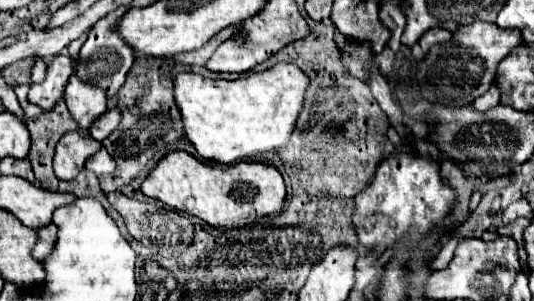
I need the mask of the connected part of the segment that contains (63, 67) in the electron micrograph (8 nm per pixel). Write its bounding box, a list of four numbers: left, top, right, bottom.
[29,54,71,110]

